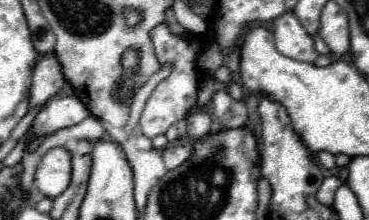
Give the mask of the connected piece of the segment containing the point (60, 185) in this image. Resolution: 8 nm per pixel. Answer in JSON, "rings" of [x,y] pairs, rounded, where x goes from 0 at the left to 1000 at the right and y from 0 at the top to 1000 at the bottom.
{"rings":[[[168,668],[136,677],[98,768],[92,832],[103,868],[136,905],[173,877],[190,841],[190,695]]]}

